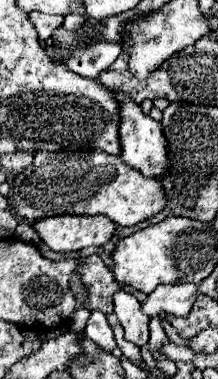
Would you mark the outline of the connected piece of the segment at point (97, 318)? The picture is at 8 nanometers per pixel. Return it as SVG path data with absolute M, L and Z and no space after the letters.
M92 312L84 334L86 334L86 338L94 340L100 350L104 350L104 352L108 352L108 354L112 354L112 350L116 348L116 340L114 340L112 328L108 326L106 316L104 316L102 312Z

